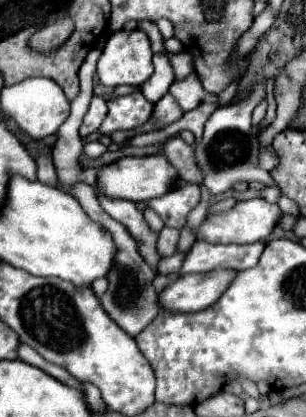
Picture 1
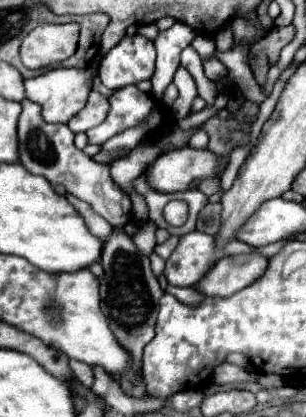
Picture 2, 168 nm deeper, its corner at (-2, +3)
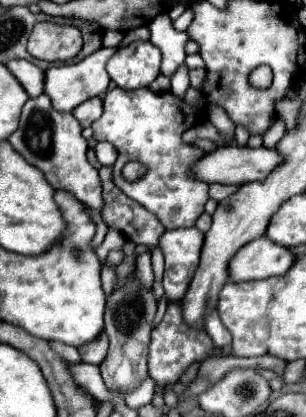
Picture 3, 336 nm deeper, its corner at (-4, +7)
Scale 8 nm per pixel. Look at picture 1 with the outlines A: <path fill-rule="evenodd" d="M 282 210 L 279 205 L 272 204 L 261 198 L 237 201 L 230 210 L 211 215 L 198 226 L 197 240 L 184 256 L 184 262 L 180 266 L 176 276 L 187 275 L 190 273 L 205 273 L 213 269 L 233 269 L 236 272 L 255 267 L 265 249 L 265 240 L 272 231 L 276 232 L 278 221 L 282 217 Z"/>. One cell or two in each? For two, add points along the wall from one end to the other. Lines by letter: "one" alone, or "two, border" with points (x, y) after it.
A: two, border (197, 240), (203, 239), (209, 242), (242, 244), (258, 240), (264, 242)

